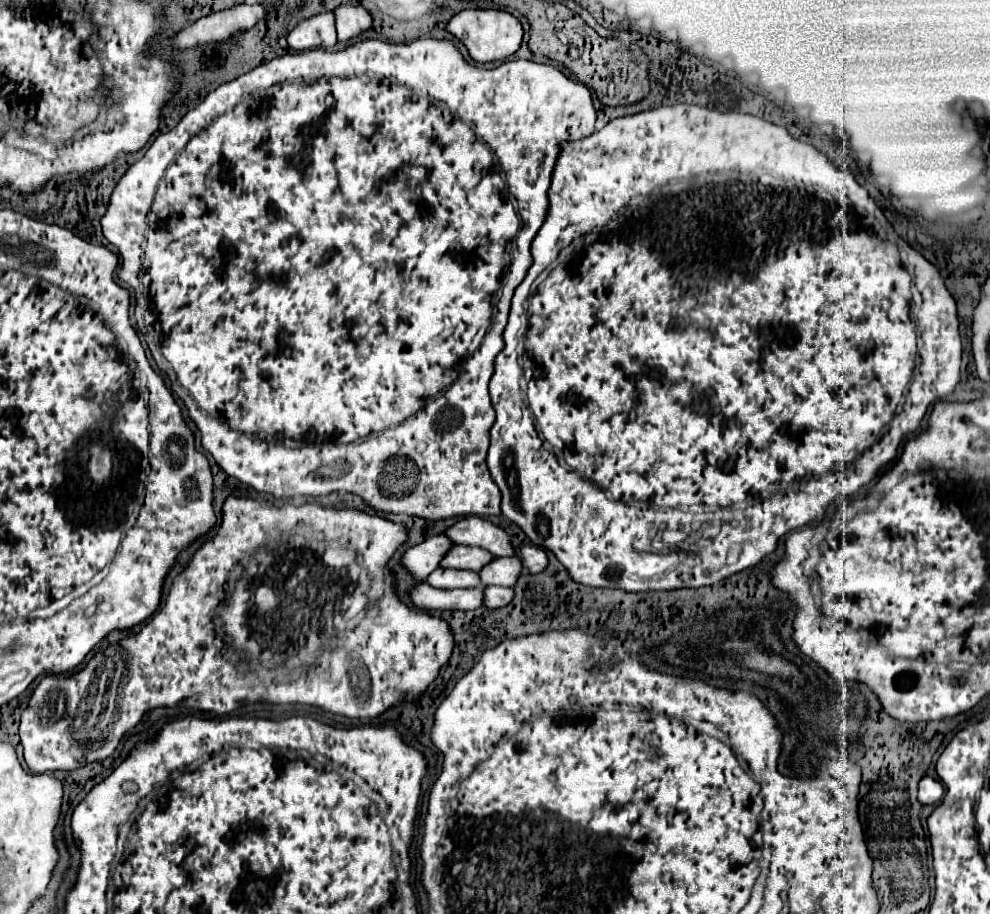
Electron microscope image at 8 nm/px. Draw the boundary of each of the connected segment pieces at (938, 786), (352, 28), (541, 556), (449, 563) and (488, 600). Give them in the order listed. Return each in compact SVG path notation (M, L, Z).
M922 777L920 785L918 785L918 801L922 805L934 805L942 799L944 795L944 789L942 789L942 783L932 779L932 777Z
M340 5L334 9L336 15L336 31L338 31L338 41L346 43L354 37L360 37L362 33L372 29L372 17L364 7L354 7L354 5Z
M522 545L516 549L516 557L522 559L522 567L528 569L530 573L540 573L548 565L546 551L536 547L536 545Z
M454 545L454 549L450 549L450 551L442 557L440 567L478 571L478 569L482 569L488 561L492 561L492 555L490 555L488 551L484 551L484 549Z
M484 587L482 589L482 601L484 601L484 607L488 609L504 607L512 601L512 597L514 597L514 591L510 587Z

